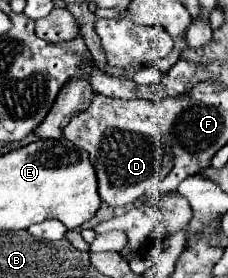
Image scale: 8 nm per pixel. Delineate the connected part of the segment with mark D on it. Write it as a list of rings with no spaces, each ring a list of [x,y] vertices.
[[[96,95],[92,105],[66,125],[64,139],[88,151],[90,163],[96,169],[102,203],[110,207],[122,207],[148,193],[170,173],[172,149],[168,141],[164,141],[164,129],[168,129],[168,123],[162,101],[122,101]]]

